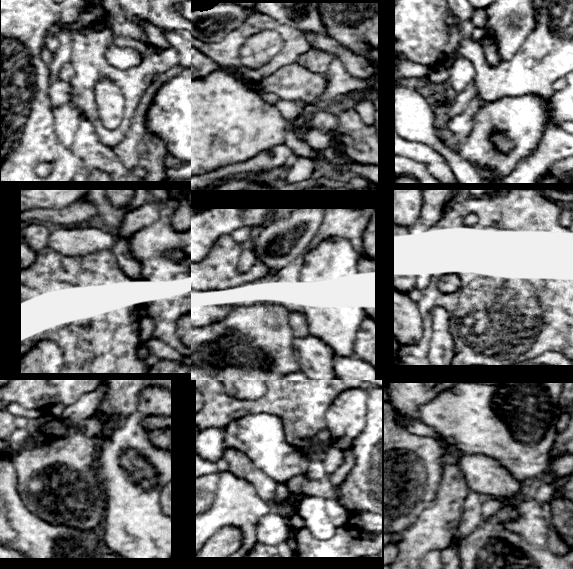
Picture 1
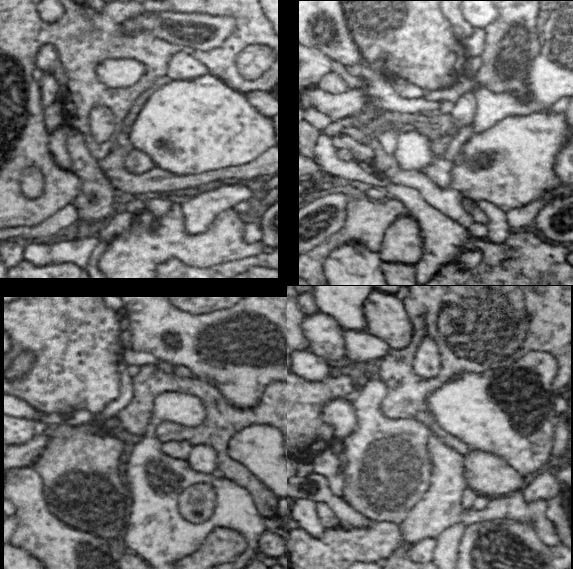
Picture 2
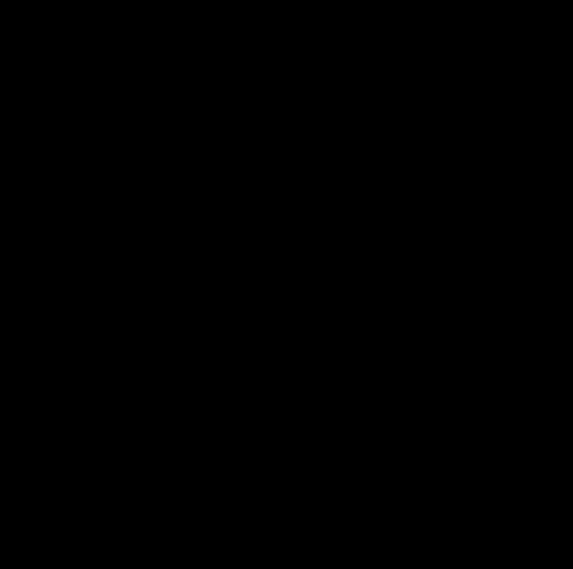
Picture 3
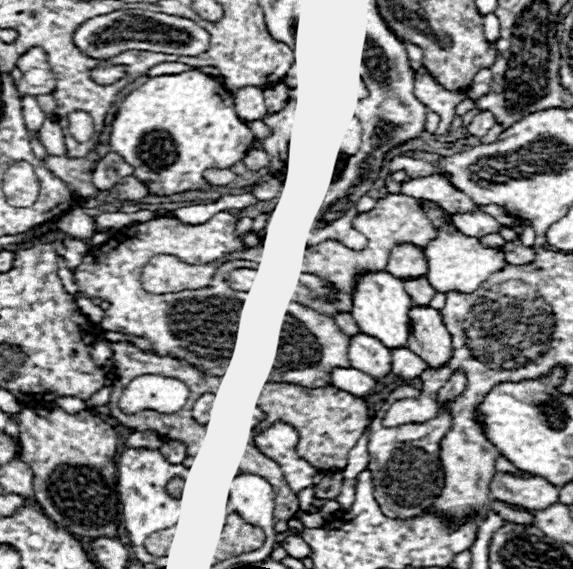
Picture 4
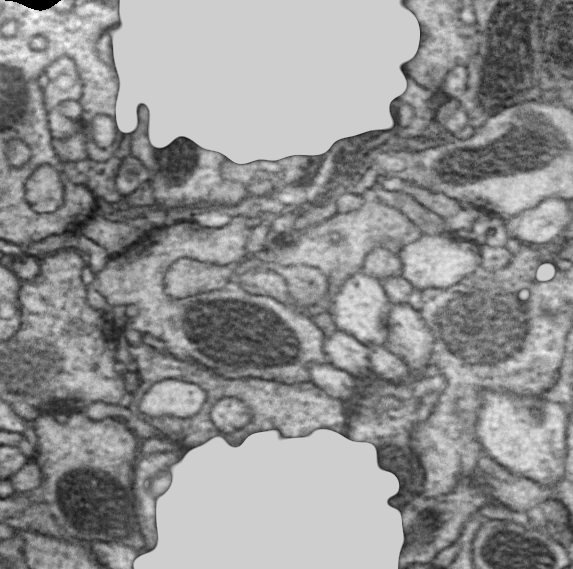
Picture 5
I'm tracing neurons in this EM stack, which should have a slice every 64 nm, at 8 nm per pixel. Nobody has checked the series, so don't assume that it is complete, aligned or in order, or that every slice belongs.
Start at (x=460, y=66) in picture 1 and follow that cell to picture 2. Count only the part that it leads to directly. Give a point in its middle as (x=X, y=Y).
(x=463, y=115)

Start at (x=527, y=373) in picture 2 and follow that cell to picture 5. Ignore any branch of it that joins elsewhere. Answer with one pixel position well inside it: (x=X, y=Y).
(x=528, y=436)

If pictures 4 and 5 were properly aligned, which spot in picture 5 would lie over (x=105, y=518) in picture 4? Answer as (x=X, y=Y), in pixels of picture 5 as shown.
(x=117, y=521)

